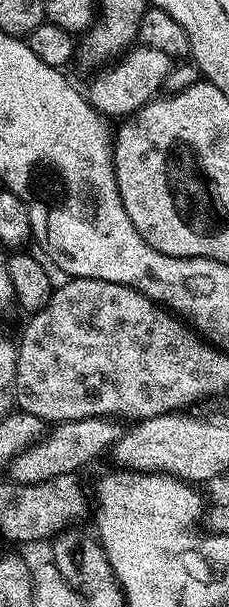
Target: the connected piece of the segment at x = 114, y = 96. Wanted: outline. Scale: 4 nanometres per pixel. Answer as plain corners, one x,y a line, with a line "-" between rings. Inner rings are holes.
137,45
97,73
101,74
86,89
88,103
109,120
123,120
152,101
157,91
163,87
166,72
173,64
173,59
168,58
166,52

